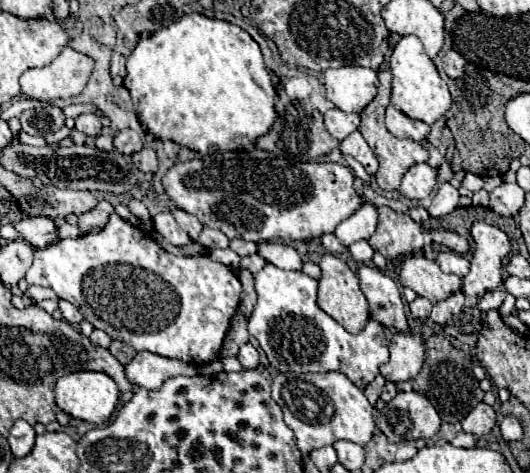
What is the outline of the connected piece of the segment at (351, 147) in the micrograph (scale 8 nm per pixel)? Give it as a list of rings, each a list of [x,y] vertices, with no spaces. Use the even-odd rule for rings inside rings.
[[[360,131],[350,133],[350,135],[340,143],[340,151],[352,155],[352,157],[366,169],[368,175],[374,175],[374,173],[376,173],[376,169],[378,169],[378,159],[376,159],[376,155],[372,153],[372,149],[368,147],[368,143],[364,141],[364,137],[362,137]]]

